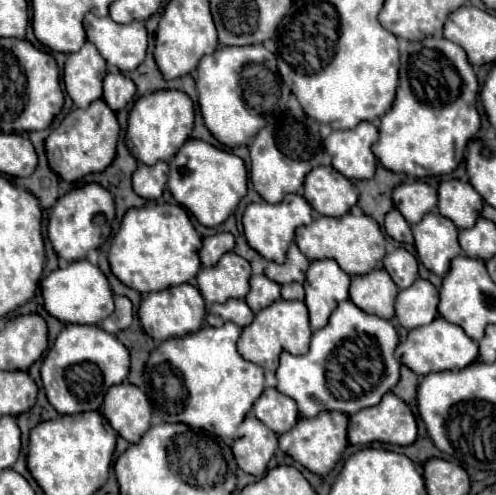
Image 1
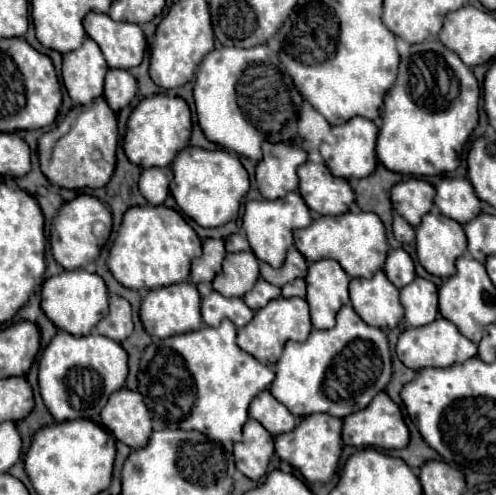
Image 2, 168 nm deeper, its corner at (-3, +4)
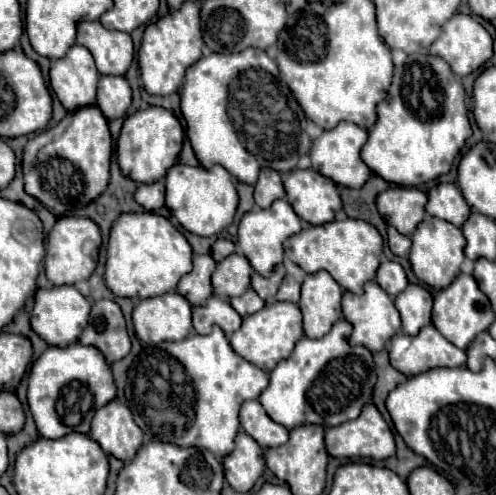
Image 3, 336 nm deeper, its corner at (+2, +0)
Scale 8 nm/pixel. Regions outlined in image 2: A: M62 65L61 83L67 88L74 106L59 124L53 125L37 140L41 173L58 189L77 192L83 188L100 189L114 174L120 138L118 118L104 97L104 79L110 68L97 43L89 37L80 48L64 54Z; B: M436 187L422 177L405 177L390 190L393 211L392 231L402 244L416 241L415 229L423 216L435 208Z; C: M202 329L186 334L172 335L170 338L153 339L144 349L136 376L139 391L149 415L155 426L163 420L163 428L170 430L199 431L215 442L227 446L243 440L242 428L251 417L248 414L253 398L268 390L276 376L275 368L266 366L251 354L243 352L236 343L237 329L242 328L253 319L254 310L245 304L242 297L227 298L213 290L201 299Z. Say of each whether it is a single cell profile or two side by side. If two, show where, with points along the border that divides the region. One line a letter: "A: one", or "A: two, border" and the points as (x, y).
A: two, border (103, 97), (97, 97), (88, 103), (74, 105)
B: two, border (394, 211), (404, 219), (414, 229)
C: two, border (204, 325), (215, 326), (223, 318), (227, 318), (237, 328)

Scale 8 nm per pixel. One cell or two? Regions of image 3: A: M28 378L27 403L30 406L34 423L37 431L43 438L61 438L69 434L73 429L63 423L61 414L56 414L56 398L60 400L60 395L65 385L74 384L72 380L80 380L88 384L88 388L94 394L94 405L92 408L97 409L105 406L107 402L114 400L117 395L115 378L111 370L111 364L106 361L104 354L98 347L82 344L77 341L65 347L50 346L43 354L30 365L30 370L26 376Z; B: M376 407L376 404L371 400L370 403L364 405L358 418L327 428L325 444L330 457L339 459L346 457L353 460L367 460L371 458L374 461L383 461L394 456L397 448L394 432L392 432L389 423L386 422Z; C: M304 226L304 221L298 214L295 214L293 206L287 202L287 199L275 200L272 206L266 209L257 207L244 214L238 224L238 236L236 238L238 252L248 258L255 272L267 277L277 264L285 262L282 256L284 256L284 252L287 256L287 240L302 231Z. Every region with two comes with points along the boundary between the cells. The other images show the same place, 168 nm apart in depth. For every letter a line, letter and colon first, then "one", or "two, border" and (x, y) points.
A: one
B: one
C: one

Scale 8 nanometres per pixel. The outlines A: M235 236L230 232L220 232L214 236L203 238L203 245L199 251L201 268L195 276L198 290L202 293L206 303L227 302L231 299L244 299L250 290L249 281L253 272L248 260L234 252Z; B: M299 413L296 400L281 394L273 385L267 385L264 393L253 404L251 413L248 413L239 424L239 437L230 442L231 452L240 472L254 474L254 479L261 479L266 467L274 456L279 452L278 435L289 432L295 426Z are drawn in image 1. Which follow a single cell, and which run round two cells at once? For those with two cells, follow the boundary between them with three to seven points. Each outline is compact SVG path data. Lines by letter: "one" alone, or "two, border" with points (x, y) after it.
A: two, border (233, 251), (225, 253), (213, 265), (203, 267)
B: two, border (251, 413), (265, 424), (279, 434)

